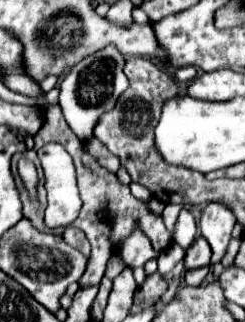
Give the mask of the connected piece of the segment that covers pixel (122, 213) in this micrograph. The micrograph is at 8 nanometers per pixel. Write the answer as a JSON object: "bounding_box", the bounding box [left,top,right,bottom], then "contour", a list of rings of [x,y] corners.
{"bounding_box":[33,105,171,287],"contour":[[[47,105],[43,109],[43,125],[41,129],[35,133],[33,137],[35,141],[35,147],[33,151],[37,151],[39,147],[43,147],[47,141],[57,141],[61,143],[67,153],[73,157],[73,163],[77,167],[77,179],[79,179],[79,191],[81,191],[81,199],[83,199],[83,213],[77,217],[75,225],[83,231],[93,231],[93,233],[87,233],[89,241],[93,243],[93,253],[91,253],[91,265],[87,265],[87,271],[85,275],[79,279],[79,285],[81,287],[87,287],[87,285],[99,285],[103,275],[105,275],[105,269],[107,269],[107,261],[109,257],[115,253],[117,245],[129,235],[129,231],[135,227],[135,225],[141,225],[141,229],[147,233],[147,237],[153,241],[153,247],[157,251],[163,251],[171,245],[171,235],[169,231],[165,229],[163,225],[163,219],[161,215],[155,215],[147,203],[135,199],[129,191],[129,185],[123,185],[115,173],[107,171],[105,167],[101,167],[91,155],[89,151],[85,149],[83,141],[69,129],[63,113],[61,113],[61,107],[59,105]]]}

